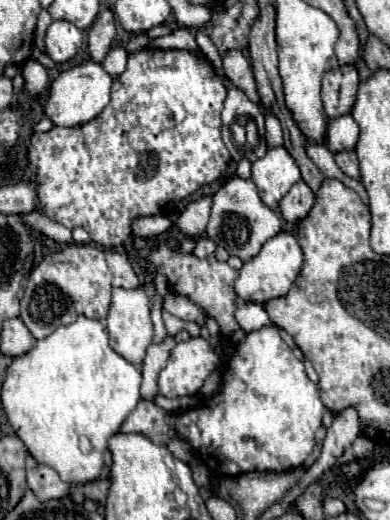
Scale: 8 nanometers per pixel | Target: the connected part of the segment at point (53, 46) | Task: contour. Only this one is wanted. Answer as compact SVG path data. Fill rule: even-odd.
M52 20L44 36L44 46L46 46L46 54L54 62L60 64L70 60L80 48L80 44L82 44L82 32L72 22Z

